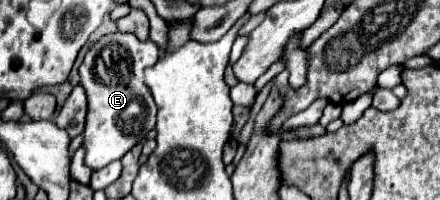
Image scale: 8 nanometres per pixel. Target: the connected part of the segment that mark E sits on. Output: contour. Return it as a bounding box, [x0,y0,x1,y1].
[79,33,159,169]

